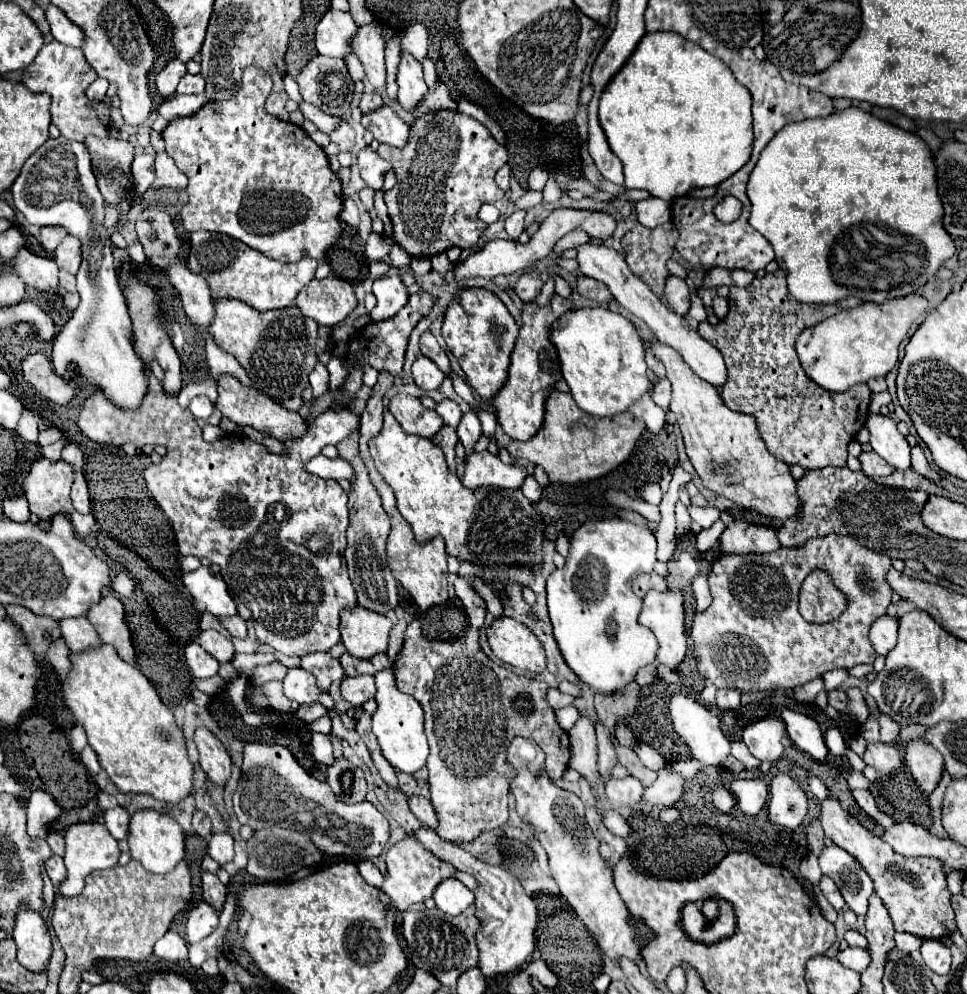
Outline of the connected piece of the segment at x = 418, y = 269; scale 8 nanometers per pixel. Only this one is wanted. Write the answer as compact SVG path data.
M412 258L412 262L410 262L410 270L412 270L412 274L416 274L416 276L424 276L426 272L430 272L430 258Z

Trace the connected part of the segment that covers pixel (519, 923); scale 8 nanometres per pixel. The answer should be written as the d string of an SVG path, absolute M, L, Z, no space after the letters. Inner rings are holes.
M420 828L414 832L414 836L430 850L434 856L438 856L444 862L454 864L458 870L472 874L478 880L478 890L474 906L476 916L482 920L480 930L476 932L476 946L480 952L478 968L486 978L494 978L498 974L506 974L516 970L526 962L526 958L532 954L536 946L536 924L538 924L538 910L536 904L530 900L530 896L524 892L520 882L506 870L488 866L468 854L466 850L458 848L452 842L444 842L432 828Z

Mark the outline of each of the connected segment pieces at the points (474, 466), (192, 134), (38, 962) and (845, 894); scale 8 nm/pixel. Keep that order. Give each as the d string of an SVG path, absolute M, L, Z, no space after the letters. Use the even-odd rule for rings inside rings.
M484 450L484 452L474 452L466 460L466 472L462 484L470 490L482 486L504 486L510 490L518 490L522 488L526 476L528 472L524 466L504 464L498 456Z
M246 68L244 70L244 76L242 76L242 86L240 90L236 92L236 96L232 100L226 100L226 102L208 102L204 104L196 114L192 116L186 116L186 118L176 118L168 124L168 128L162 132L162 138L166 142L166 152L168 156L176 162L176 166L186 174L188 178L188 204L184 206L182 210L182 224L188 232L198 232L198 230L210 230L210 232L220 232L220 234L228 234L240 242L244 242L246 246L266 254L268 258L272 260L278 260L278 262L284 262L284 264L290 264L290 262L298 262L302 260L304 256L310 256L310 258L316 258L316 260L322 260L330 248L330 242L334 242L334 238L342 232L342 224L340 224L340 212L342 212L342 184L338 180L338 176L330 170L328 166L328 158L324 154L324 150L312 140L308 138L308 134L292 124L292 122L284 122L280 118L274 118L270 114L266 114L264 110L264 100L268 98L272 90L272 80L270 76L262 70L262 68Z
M20 906L12 938L18 946L18 962L32 972L48 972L52 958L52 940L46 922L34 910Z
M836 844L826 846L818 858L822 874L834 880L842 898L856 916L864 916L868 908L868 898L874 892L872 880L860 868L860 864Z

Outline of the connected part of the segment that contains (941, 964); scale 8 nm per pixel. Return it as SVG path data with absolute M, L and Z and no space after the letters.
M926 940L920 948L922 958L926 966L936 972L936 974L948 974L950 972L950 948L944 946L942 942Z

